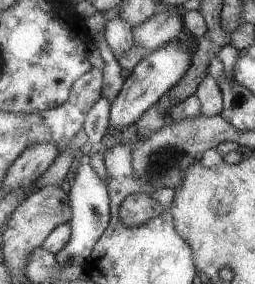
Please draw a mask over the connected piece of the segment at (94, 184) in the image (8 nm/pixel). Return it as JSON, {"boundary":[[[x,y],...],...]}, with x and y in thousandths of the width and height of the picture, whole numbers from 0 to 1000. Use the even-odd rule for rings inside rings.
{"boundary":[[[345,546],[306,549],[314,588],[306,592],[282,665],[271,676],[275,715],[282,718],[282,771],[271,782],[282,803],[282,842],[271,859],[227,887],[227,919],[255,937],[314,933],[322,944],[345,937],[373,863],[412,824],[435,775],[435,715],[424,648],[404,641],[373,585],[357,577]]]}

